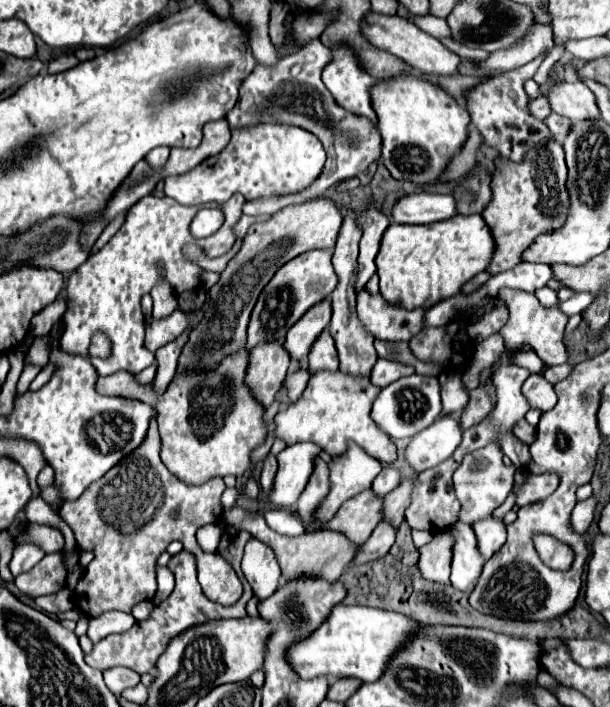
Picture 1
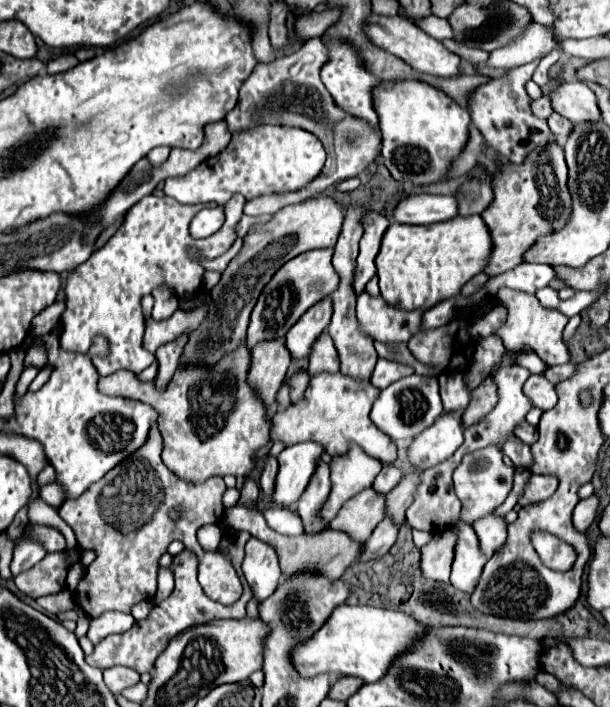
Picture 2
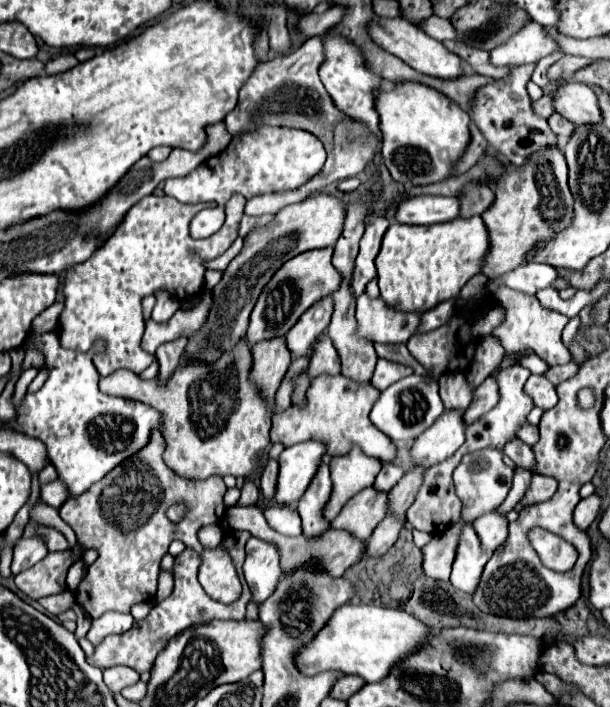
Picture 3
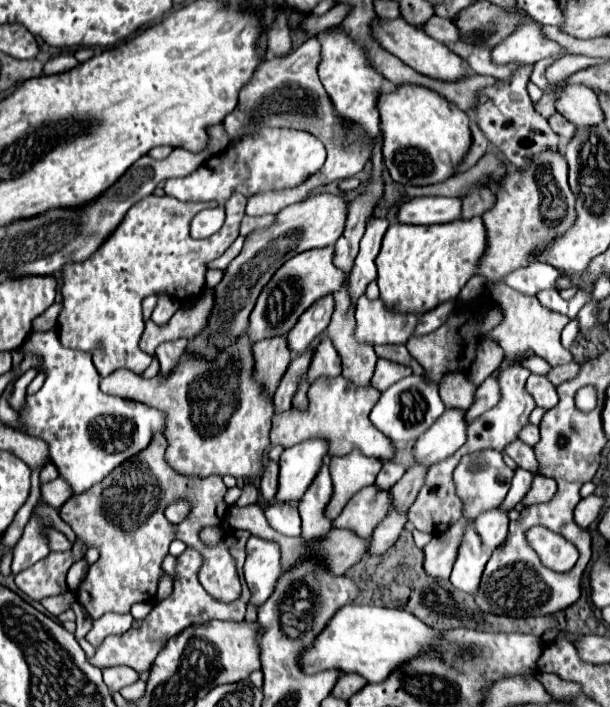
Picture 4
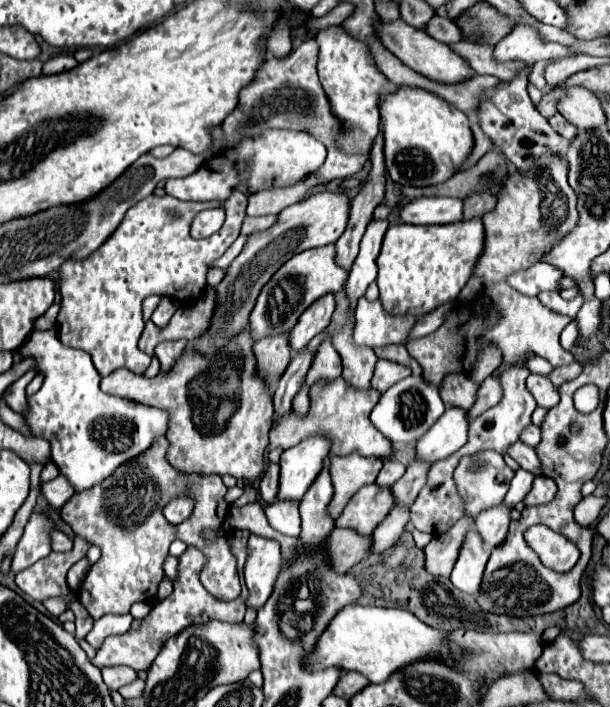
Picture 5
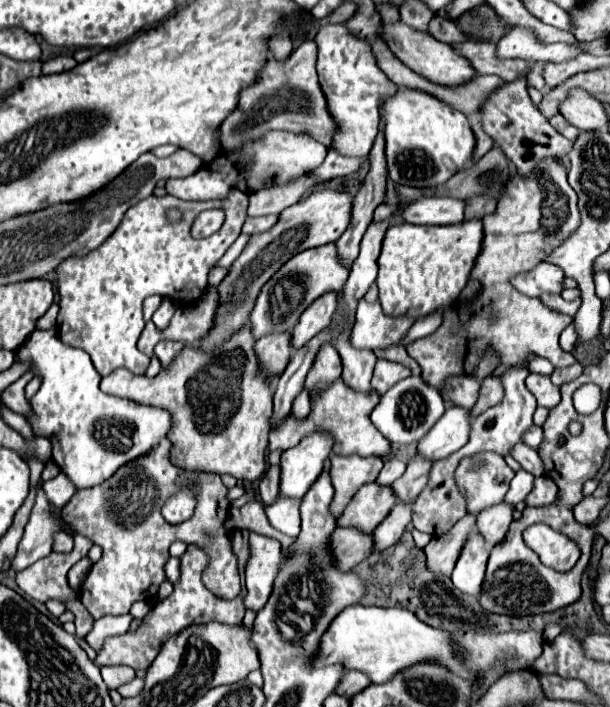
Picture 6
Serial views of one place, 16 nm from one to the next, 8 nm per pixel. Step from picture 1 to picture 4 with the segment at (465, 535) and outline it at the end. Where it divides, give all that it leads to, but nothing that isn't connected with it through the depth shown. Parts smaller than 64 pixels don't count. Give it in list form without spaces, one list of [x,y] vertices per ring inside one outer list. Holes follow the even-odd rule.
[[[468,528],[468,532],[464,532],[464,540],[460,542],[454,570],[450,576],[454,588],[460,588],[462,592],[468,594],[476,594],[486,562],[488,554],[482,550],[480,536],[476,534],[474,528]]]

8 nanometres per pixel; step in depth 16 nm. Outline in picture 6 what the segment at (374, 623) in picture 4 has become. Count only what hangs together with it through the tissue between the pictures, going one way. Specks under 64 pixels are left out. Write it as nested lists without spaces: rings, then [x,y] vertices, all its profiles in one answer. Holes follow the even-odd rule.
[[[354,604],[342,610],[320,638],[318,650],[312,654],[314,668],[342,664],[346,670],[360,670],[368,674],[374,684],[388,682],[396,672],[420,662],[434,662],[462,678],[470,678],[462,658],[458,658],[452,650],[448,632],[420,622],[404,608],[378,608],[362,604]]]

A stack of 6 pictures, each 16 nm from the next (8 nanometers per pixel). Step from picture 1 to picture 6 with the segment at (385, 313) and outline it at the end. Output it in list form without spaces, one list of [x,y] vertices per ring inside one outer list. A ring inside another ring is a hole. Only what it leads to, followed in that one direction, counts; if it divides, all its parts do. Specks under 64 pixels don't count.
[[[364,298],[360,300],[358,304],[358,310],[356,310],[356,324],[354,324],[354,330],[352,330],[352,344],[356,348],[370,348],[370,350],[376,350],[376,348],[386,348],[386,346],[392,346],[392,344],[398,344],[400,340],[404,340],[404,332],[408,332],[408,328],[412,328],[414,320],[408,318],[408,316],[388,316],[384,314],[384,310],[380,308],[380,302],[366,302]]]

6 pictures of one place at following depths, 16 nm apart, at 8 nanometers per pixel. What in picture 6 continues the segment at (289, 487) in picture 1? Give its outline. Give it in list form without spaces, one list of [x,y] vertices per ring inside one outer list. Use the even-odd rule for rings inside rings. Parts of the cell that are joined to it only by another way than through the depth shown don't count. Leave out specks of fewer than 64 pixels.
[[[310,434],[298,446],[284,450],[280,460],[280,496],[302,498],[322,472],[334,440],[328,434]]]

